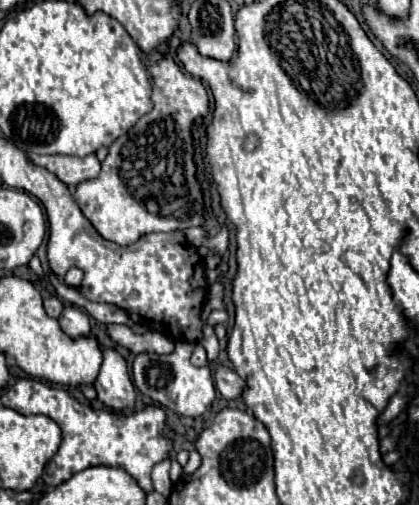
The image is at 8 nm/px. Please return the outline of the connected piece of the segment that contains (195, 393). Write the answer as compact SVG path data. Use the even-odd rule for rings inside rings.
M178 342L174 352L170 354L154 354L154 352L142 352L134 358L132 366L132 378L134 386L154 402L158 402L164 408L170 408L172 412L180 416L202 416L208 406L212 404L216 390L212 382L210 368L196 368L190 362L192 356L192 344L190 342Z

